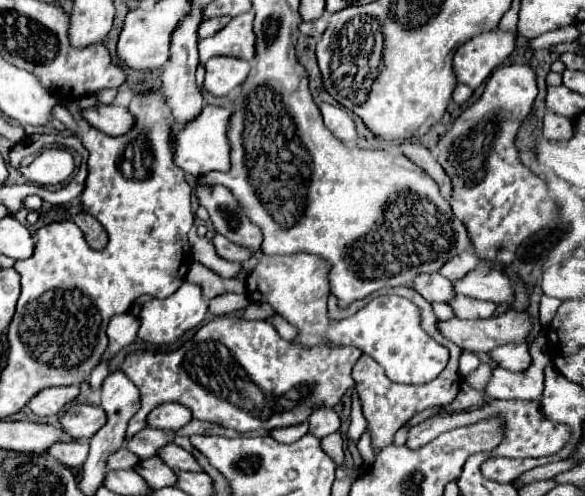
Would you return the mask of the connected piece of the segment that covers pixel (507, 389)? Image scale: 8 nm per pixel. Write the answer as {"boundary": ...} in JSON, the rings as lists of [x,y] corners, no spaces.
{"boundary":[[[539,333],[539,337],[531,345],[533,361],[525,371],[515,373],[503,367],[495,367],[487,385],[487,395],[491,399],[525,399],[525,401],[539,399],[545,387],[543,371],[551,363],[549,355],[541,351],[545,343],[547,343],[545,335]]]}

